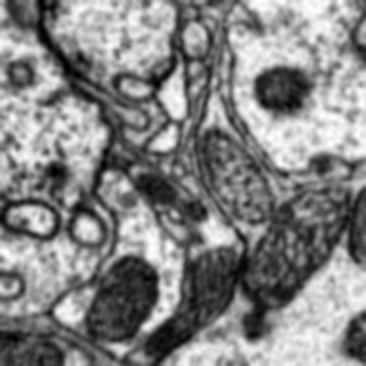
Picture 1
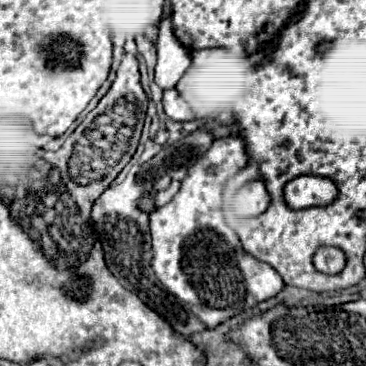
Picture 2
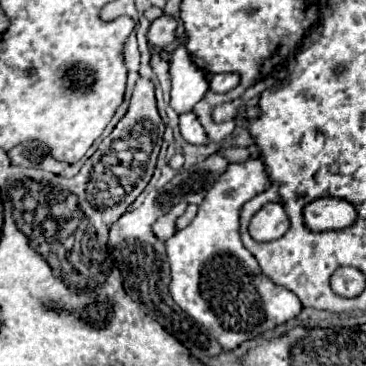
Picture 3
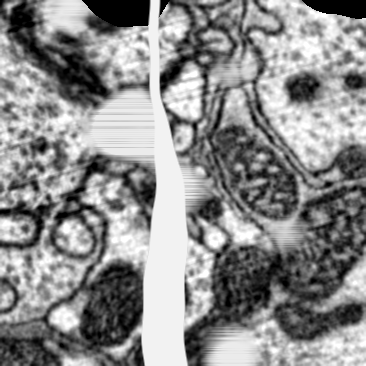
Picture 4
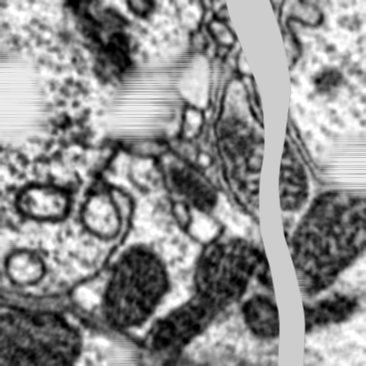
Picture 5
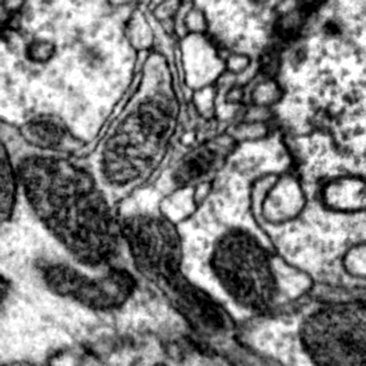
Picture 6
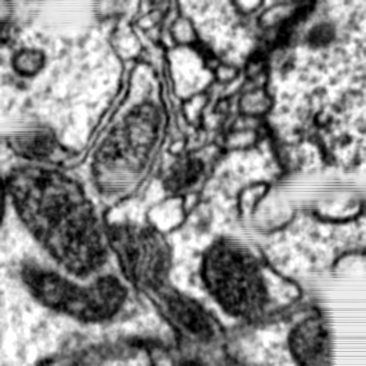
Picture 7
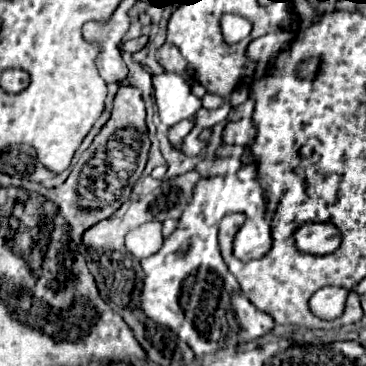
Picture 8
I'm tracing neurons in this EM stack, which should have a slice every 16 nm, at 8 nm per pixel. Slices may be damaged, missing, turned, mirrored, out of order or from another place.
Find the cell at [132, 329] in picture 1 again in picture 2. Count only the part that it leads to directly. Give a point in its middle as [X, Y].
[195, 254]

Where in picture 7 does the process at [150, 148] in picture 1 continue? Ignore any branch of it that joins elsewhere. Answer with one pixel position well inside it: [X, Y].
[191, 108]

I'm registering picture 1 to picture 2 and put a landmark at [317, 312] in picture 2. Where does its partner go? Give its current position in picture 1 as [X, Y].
[17, 339]

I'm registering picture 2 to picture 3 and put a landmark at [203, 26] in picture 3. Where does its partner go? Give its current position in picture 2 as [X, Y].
[188, 1]

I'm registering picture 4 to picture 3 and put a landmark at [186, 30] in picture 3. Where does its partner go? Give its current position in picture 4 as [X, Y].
[183, 42]

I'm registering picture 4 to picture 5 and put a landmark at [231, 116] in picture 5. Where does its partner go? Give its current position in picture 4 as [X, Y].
[229, 125]

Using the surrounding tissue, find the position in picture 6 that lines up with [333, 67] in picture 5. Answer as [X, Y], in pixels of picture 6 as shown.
[90, 42]

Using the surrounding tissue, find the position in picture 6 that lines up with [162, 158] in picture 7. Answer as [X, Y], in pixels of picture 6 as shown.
[173, 148]

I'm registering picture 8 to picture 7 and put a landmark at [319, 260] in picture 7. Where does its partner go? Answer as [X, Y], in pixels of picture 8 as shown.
[295, 293]

